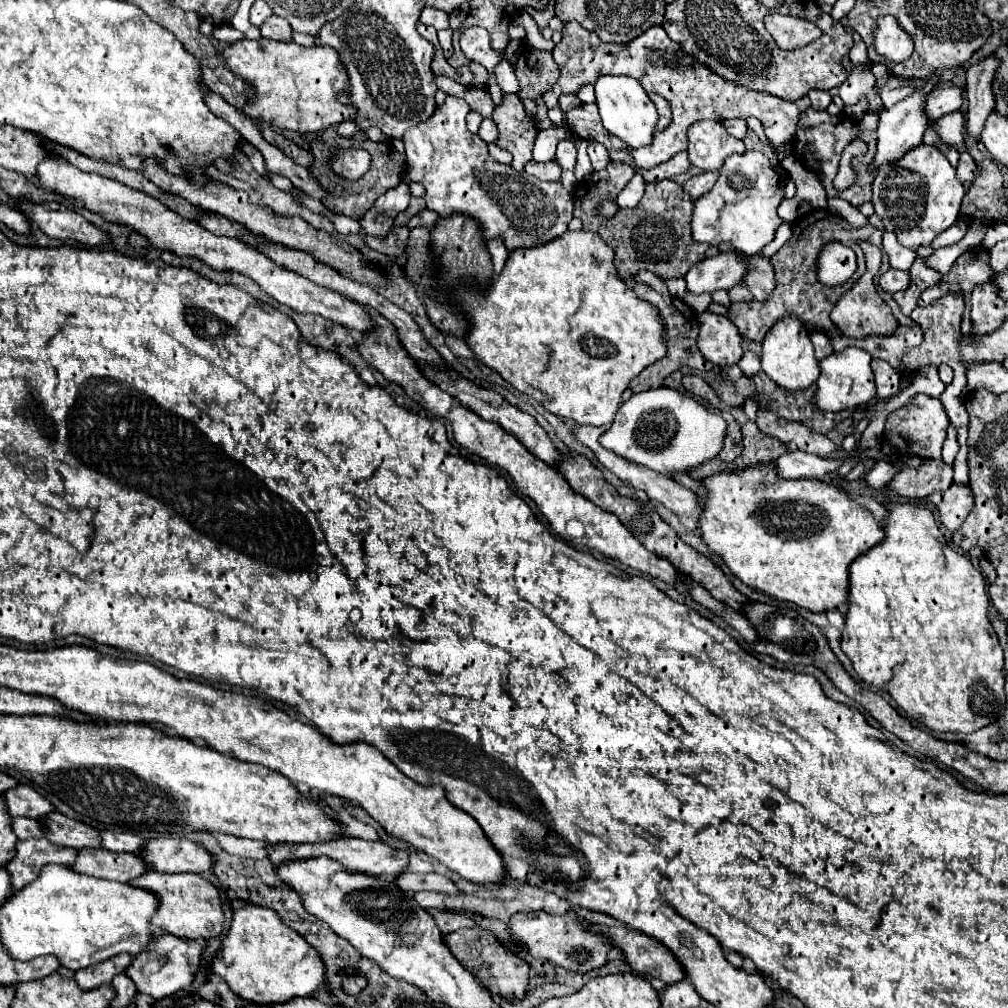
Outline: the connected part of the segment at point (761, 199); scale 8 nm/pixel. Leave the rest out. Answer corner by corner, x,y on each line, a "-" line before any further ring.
759,151
731,155
719,171
715,187
693,205
693,239
697,243
733,243
745,255
757,255
773,241
781,219
777,207
783,201
783,187
771,161

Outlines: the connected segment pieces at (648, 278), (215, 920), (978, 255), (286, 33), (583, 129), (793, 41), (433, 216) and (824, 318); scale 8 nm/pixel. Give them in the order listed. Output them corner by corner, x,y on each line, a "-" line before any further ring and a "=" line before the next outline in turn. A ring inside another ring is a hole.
643,271
643,273
639,273
639,275
635,277
635,281
637,281
637,283
647,283
647,285
664,296
670,295
665,282
653,273
645,273
645,271
=
147,869
145,875
131,879
129,885
147,889
153,895
157,895
159,907
157,907
155,915
151,917
151,923
175,937
211,939
223,931
223,911
221,911
219,891
201,875
193,875
193,873
169,875
169,873
159,873
159,871
=
983,247
969,249
953,263
951,271
941,277
935,287
929,287
921,293
919,305
931,305
931,301
947,295
947,293
965,293
965,301
971,297
971,291
979,283
987,283
991,279
991,267
987,265
989,251
=
271,15
263,21
263,25
259,27
261,31
261,37
267,37
267,39
275,39
275,41
289,41
291,39
291,27
289,23
279,17
279,15
=
579,105
579,107
575,107
573,111
567,113
565,123
567,123
569,131
579,139
585,139
585,141
593,139
593,141
605,145
609,151
613,151
613,149
629,149
623,141
619,141
617,137
609,135
607,129
603,129
595,105
=
775,11
765,17
765,27
781,49
799,49
821,37
821,29
815,23
=
423,209
421,213
417,213
413,219
409,219
407,227
413,229
417,225
427,225
427,227
435,227
435,221
439,219
439,215
435,211
429,211
429,209
=
829,209
823,211
809,211
805,215
799,215
793,223
791,223
793,235
791,239
769,259
773,263
775,269
775,289
773,293
767,297
767,301
743,301
743,303
731,303
729,309
729,319
739,325
741,329
771,329
773,323
777,319
781,319
783,315
793,315
797,319
801,319
807,327
815,327
819,331
827,331
831,341
833,341
833,349
835,351
843,351
845,347
853,345
861,345
861,341
855,339
847,339
837,327
835,323
829,319
829,311
835,305
835,301
839,299
839,295
851,287
851,283
855,281
849,279
849,283
845,285
835,285
835,287
827,287
823,283
819,283
817,279
817,257
819,251
825,247
825,243
831,241
855,241
855,235
867,235
867,241
881,247
881,231
875,229
873,225
865,225
865,227
853,227
849,225
841,215
831,213

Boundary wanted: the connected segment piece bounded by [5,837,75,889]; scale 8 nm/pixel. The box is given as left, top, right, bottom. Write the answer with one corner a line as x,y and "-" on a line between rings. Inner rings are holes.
45,837
41,839
27,839
15,845
15,857
5,865
11,873
13,889
23,889
39,875
43,865
57,863
71,867
75,861
75,849
51,845

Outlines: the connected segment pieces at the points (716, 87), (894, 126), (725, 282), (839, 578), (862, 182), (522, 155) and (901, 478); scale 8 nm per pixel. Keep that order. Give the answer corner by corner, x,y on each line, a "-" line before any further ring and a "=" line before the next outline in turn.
567,21
561,29
563,39
553,49
553,61
559,65
559,79
557,83
543,95
549,109
559,107
559,95
561,93
577,93
579,87
587,83
595,83
595,77
599,75
627,75
637,77
637,81
643,85
647,93
657,93
671,105
671,123
665,131
653,135
653,143
647,147
639,147
631,151
633,163
641,169
651,169
679,151
687,149
687,129
695,121
701,119
747,119
757,117
763,123
765,137
769,139
771,151
777,155
777,165
785,159
783,153
779,153
789,141
791,133
795,133
795,121
803,109
809,107
809,97
801,97
801,101
785,101
779,97
771,97
769,93
755,93
747,91
741,85
733,85
729,81
723,81
721,77
715,77
709,69
699,65
693,57
687,57
675,45
663,27
651,27
641,37
627,45
617,43
603,43
595,33
583,29
577,21
=
927,81
923,85
919,85
915,89
913,95
909,95
907,99
899,101
897,105
883,109
879,113
879,123
877,123
877,155
873,161
873,167
877,169
879,165
883,165
885,161
895,161
895,157
901,157
903,153
907,153
909,149
913,149
915,145
919,145
923,141
923,133
929,125
929,117
925,113
925,99
927,95
935,89
933,81
=
719,253
711,259
695,263
687,275
687,289
691,293
713,293
719,289
731,289
731,285
743,279
743,257
735,253
=
763,463
763,465
755,465
755,467
747,467
743,471
723,471
723,473
715,473
707,479
703,479
703,487
707,489
707,499
699,497
699,503
703,507
701,517
699,517
699,535
703,539
703,543
709,547
711,553
717,553
723,563
729,567
729,571
741,579
745,585
749,585
751,589
759,589
779,601
791,601
803,609
815,611
815,613
823,613
827,609
833,607
843,607
847,605
847,585
849,585
849,565
855,557
863,555
867,549
871,549
873,545
877,545
883,539
883,527
875,521
875,517
863,507
859,505
855,499
851,499
845,491
841,491
835,485
823,483
819,479
783,479
777,475
775,471
775,463
=
869,173
867,175
859,175
857,183
851,189
841,193
841,199
849,201
855,207
865,203
865,201
871,201
871,183
873,183
873,175
869,175
=
511,93
505,95
503,105
493,111
493,119
499,127
499,137
495,143
513,155
511,167
515,171
523,171
525,163
531,161
531,151
539,127
531,117
527,117
521,99
=
925,459
919,469
901,463
901,473
889,483
889,489
903,499
923,499
935,491
947,490
953,483
953,466

